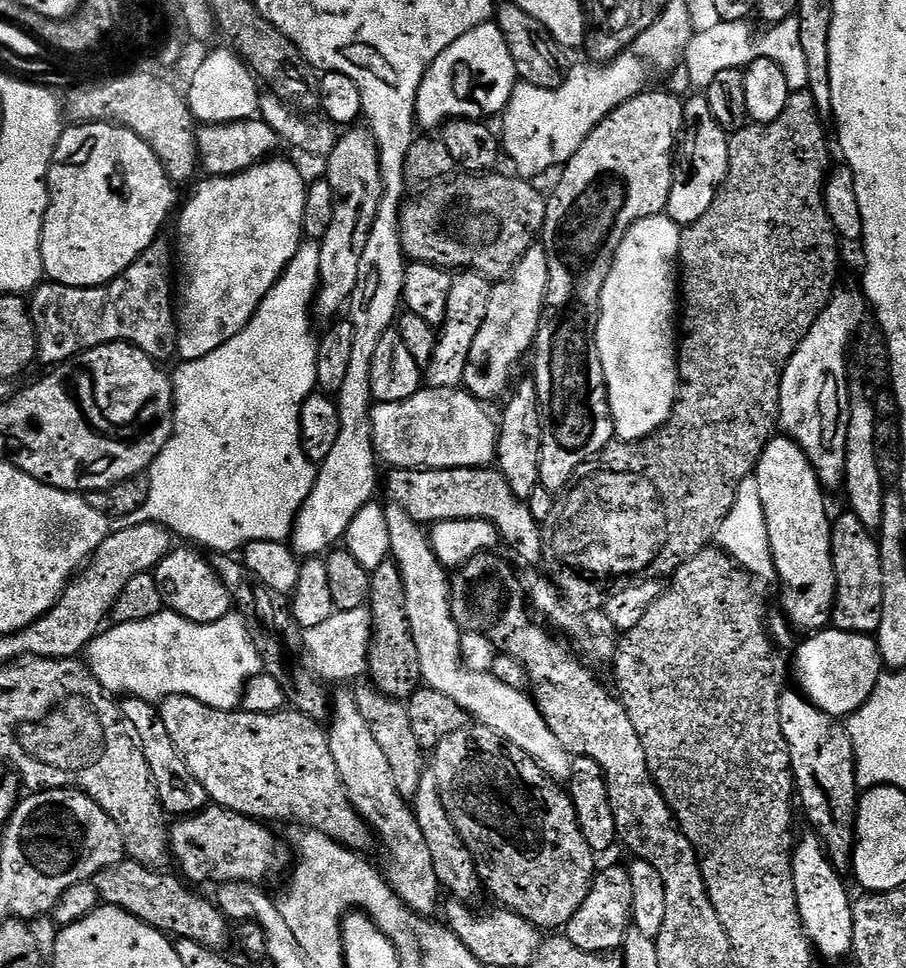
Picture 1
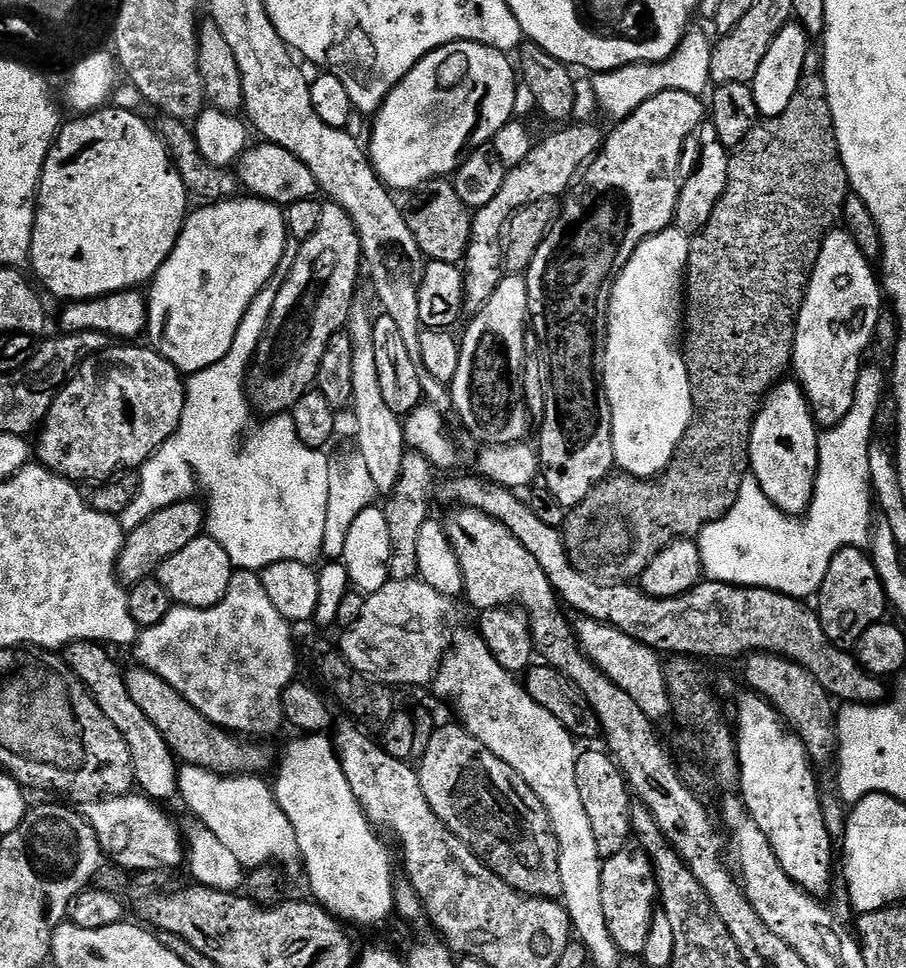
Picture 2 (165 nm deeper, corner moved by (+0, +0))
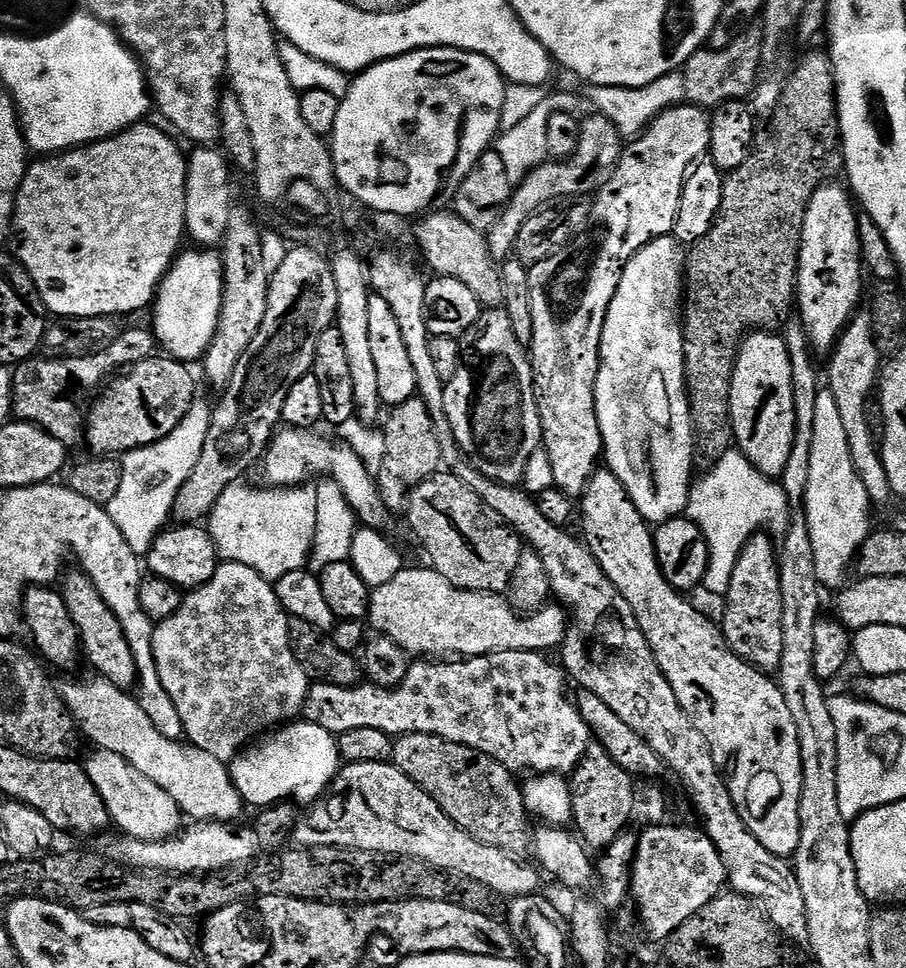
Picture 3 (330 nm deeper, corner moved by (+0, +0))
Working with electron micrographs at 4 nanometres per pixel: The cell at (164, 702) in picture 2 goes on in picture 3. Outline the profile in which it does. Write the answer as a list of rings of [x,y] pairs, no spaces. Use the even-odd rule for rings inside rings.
[[[82,570],[75,571],[63,577],[62,591],[70,610],[70,618],[74,618],[74,626],[78,626],[83,657],[86,660],[88,658],[101,675],[114,682],[114,686],[125,690],[135,689],[138,684],[138,669],[134,650],[130,650],[130,642],[126,638],[126,630],[122,630],[122,622],[118,622],[114,610],[104,601],[92,579]]]

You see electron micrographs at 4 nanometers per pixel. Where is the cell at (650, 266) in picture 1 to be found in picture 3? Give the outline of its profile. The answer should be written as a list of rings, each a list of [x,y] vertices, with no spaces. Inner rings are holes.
[[[670,235],[663,236],[662,238],[658,238],[654,242],[650,242],[645,246],[645,248],[642,249],[641,252],[639,252],[638,254],[634,254],[634,258],[626,266],[624,277],[622,278],[622,282],[620,283],[620,289],[618,290],[618,294],[614,298],[611,310],[608,312],[608,321],[606,322],[606,326],[604,327],[604,345],[602,346],[602,350],[600,351],[600,373],[598,374],[598,382],[596,383],[596,413],[598,414],[598,418],[600,419],[600,433],[602,434],[602,438],[604,439],[604,450],[602,453],[603,459],[606,461],[606,464],[608,460],[607,467],[626,486],[628,493],[632,498],[632,501],[636,506],[638,506],[638,510],[642,513],[642,515],[644,515],[645,520],[651,522],[656,526],[663,524],[665,520],[675,520],[685,515],[689,500],[689,489],[692,488],[694,484],[694,477],[692,478],[692,432],[694,436],[694,421],[692,418],[690,393],[686,387],[686,357],[684,355],[686,324],[682,319],[682,308],[680,312],[680,299],[682,299],[683,296],[685,299],[686,296],[686,248],[684,252],[683,246],[680,245],[679,242],[676,241],[676,239],[677,237],[675,235]]]

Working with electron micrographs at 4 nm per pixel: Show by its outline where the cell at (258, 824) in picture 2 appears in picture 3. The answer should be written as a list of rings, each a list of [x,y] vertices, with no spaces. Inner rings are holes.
[[[101,674],[94,676],[93,680],[84,680],[81,684],[63,685],[62,695],[79,731],[81,728],[96,743],[97,749],[113,752],[126,758],[126,762],[130,762],[130,766],[134,766],[134,770],[138,770],[138,774],[146,774],[146,778],[150,778],[150,782],[154,782],[154,786],[162,786],[162,790],[166,790],[166,794],[170,794],[170,798],[174,798],[181,813],[185,817],[193,816],[191,818],[193,821],[236,822],[243,817],[240,815],[246,811],[246,805],[244,799],[240,797],[240,792],[234,786],[229,765],[225,761],[214,758],[214,754],[206,754],[206,750],[197,748],[191,743],[166,738],[166,734],[162,734],[158,730],[158,726],[154,726],[154,722],[150,722],[150,714],[146,714],[139,699],[131,691],[114,686],[114,682]]]

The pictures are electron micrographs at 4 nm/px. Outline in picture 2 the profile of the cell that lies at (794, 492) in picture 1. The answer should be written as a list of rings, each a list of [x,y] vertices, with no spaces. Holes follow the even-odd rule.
[[[785,378],[772,389],[764,398],[756,419],[752,421],[752,433],[748,443],[748,462],[751,475],[756,477],[758,485],[770,502],[785,513],[786,516],[802,517],[811,506],[811,498],[816,485],[816,471],[818,470],[818,446],[821,433],[818,431],[816,417],[812,415],[812,408],[808,399],[804,397],[804,389],[795,379]]]

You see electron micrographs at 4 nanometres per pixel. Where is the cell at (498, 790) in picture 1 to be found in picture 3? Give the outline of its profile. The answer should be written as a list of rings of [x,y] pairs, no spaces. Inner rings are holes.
[[[411,732],[408,736],[399,737],[395,741],[396,754],[394,763],[416,784],[429,792],[442,806],[442,810],[454,821],[457,826],[487,844],[493,844],[499,848],[507,848],[510,852],[519,853],[524,843],[529,843],[530,828],[528,832],[528,820],[530,813],[524,806],[524,789],[521,781],[514,775],[513,769],[502,766],[494,758],[482,754],[473,748],[467,748],[461,744],[455,744],[444,740],[440,736],[431,736],[421,732]]]

